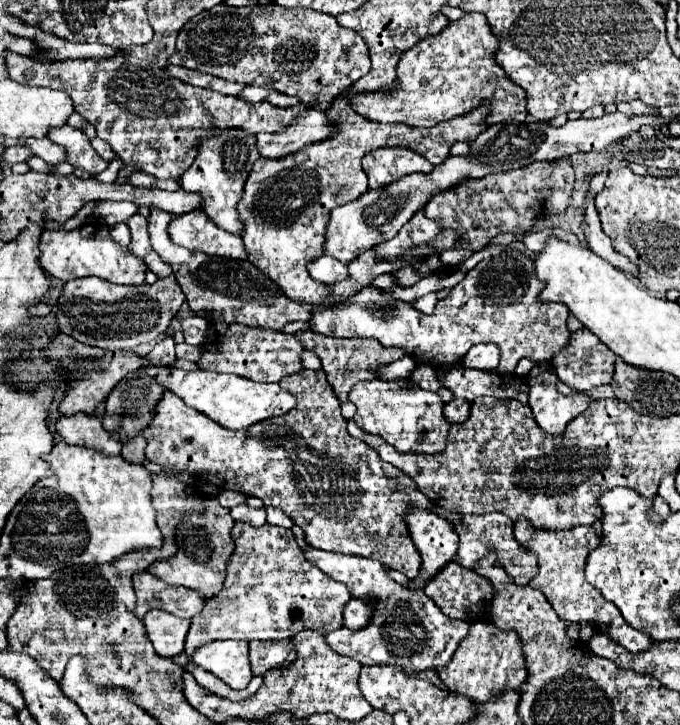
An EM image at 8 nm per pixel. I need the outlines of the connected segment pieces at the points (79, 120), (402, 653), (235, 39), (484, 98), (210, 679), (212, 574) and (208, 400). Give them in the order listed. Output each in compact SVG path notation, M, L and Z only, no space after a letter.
M73 112L73 114L69 116L69 126L77 128L77 130L83 130L89 138L95 138L95 128L93 128L89 122L85 122L85 118L79 116L77 112Z
M305 546L303 556L305 556L305 560L311 560L311 564L317 566L329 578L347 584L355 598L373 596L379 602L375 606L371 624L367 628L357 630L357 632L341 628L341 630L323 634L329 648L333 648L337 654L349 656L349 658L357 660L359 664L373 666L373 664L389 664L391 662L393 666L413 668L415 672L421 672L427 668L439 668L439 666L449 664L459 642L469 632L467 622L447 618L433 604L433 600L429 600L425 596L423 590L409 590L401 584L395 584L389 578L389 570L377 560L323 552L313 546Z
M221 2L211 10L197 14L185 24L185 28L177 36L177 52L169 58L169 64L193 68L225 80L273 88L287 96L297 96L299 102L313 104L313 108L317 110L327 110L337 94L347 90L369 72L371 58L363 38L357 32L339 26L337 20L329 14L313 12L311 8L281 8L275 2L245 8L233 8Z
M465 14L461 20L449 22L437 36L427 36L401 54L393 88L353 94L349 104L365 120L399 122L411 128L431 128L443 120L465 116L483 106L483 102L489 104L485 124L497 124L507 118L523 120L527 116L525 90L513 84L495 62L497 48L499 40L491 32L487 16Z
M189 662L189 664L185 666L185 670L191 672L191 674L195 676L195 680L197 680L203 688L207 688L209 692L213 692L213 694L217 694L217 696L223 696L223 698L227 698L227 700L245 700L245 698L253 696L253 694L259 690L259 686L263 684L263 678L257 676L257 678L253 678L253 680L249 682L247 688L243 688L243 690L233 690L233 688L229 688L225 682L217 680L217 676L213 676L211 672L205 672L203 668L199 668L199 666L193 664L193 662Z
M205 496L205 512L201 516L193 512L193 516L185 516L185 520L181 520L181 528L177 528L175 556L171 556L169 560L153 562L147 568L147 572L165 580L167 584L193 588L205 598L217 596L225 582L227 560L235 548L233 538L229 534L231 528L233 528L233 518L229 516L229 508L223 508L221 504L217 504L217 496Z
M147 366L141 372L149 374L151 378L157 378L167 390L177 394L187 406L195 408L197 412L209 416L223 428L239 430L239 428L249 428L261 420L281 416L289 410L295 408L297 400L293 394L285 392L279 384L261 384L261 382L251 382L249 378L241 378L237 374L221 374L221 372L187 372L179 368L155 368Z

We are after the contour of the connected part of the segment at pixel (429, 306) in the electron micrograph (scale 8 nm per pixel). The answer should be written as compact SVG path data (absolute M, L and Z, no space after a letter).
M427 294L415 302L415 308L421 310L423 314L433 314L435 304L437 304L437 294Z

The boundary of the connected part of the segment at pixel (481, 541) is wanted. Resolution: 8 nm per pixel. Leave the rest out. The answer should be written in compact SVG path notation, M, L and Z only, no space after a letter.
M437 506L433 508L433 512L449 518L453 522L455 532L459 534L459 552L455 556L455 562L459 562L461 566L471 570L477 560L481 560L483 556L489 554L491 548L495 548L497 556L499 556L499 564L507 570L507 574L513 578L515 584L525 586L537 574L537 556L533 556L533 552L529 552L527 548L517 544L517 540L513 536L513 522L505 514L491 512L491 514L481 514L481 516L477 516L477 514L467 514L465 516L465 514L447 512L447 510L437 508Z

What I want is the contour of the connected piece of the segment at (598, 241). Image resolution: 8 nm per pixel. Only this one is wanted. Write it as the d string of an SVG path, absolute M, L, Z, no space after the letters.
M585 196L585 202L583 202L583 222L581 222L581 228L583 228L583 234L585 234L585 240L589 244L589 248L601 256L603 260L609 260L615 268L621 268L625 274L635 274L637 272L637 266L633 262L629 262L625 256L617 254L611 246L611 240L605 236L603 228L601 228L601 222L599 222L599 216L597 216L597 210L595 210L595 204L593 204L593 196Z

